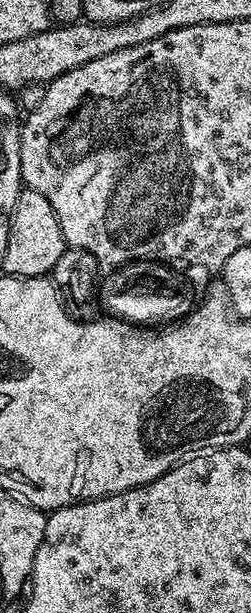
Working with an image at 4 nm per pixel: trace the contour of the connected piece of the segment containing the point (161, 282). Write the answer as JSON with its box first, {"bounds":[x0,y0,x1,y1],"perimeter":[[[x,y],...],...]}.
{"bounds":[97,262,197,324],"perimeter":[[[129,262],[112,269],[102,279],[97,298],[108,315],[136,324],[166,324],[184,316],[193,309],[197,294],[192,283],[177,270],[164,266],[162,262]]]}

